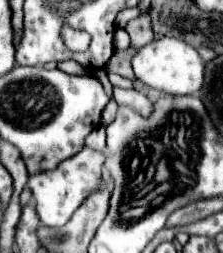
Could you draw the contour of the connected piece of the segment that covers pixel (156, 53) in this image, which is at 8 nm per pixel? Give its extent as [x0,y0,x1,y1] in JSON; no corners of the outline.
[131,37,205,95]

